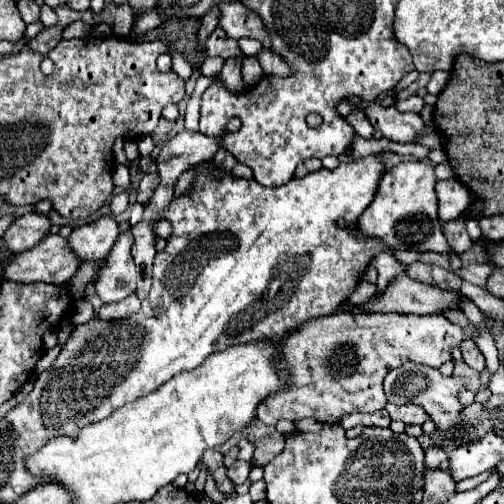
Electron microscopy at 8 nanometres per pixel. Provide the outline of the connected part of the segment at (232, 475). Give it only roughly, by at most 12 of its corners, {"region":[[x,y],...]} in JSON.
{"region":[[236,460],[228,468],[234,484],[246,482],[250,462]]}

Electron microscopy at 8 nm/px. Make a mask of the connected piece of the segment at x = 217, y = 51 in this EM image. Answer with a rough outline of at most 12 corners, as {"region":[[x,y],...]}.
{"region":[[216,28],[206,40],[206,54],[222,60],[238,58],[240,46]]}

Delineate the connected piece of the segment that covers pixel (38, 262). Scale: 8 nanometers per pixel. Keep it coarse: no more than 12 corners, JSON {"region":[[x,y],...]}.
{"region":[[48,234],[16,254],[10,282],[64,284],[80,260],[66,240]]}

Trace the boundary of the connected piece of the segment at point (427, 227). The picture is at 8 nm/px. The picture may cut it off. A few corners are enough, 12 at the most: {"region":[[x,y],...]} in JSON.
{"region":[[434,166],[390,168],[358,230],[448,254]]}

